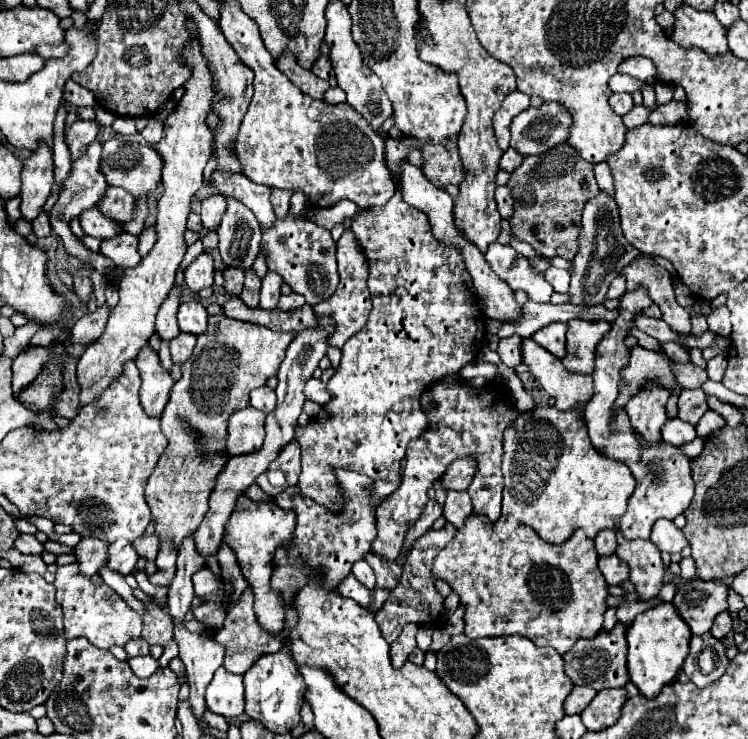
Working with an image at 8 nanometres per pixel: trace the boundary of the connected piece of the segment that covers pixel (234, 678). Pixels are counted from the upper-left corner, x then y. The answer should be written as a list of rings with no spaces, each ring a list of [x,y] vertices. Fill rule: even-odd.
[[[219,667],[207,685],[207,707],[227,719],[239,717],[245,709],[243,677],[229,673],[225,667]]]

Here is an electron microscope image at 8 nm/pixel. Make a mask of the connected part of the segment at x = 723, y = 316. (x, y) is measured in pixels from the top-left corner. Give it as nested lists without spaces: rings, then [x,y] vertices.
[[[727,305],[715,307],[715,309],[709,313],[707,323],[709,323],[709,329],[711,329],[711,331],[715,331],[715,333],[721,335],[721,337],[727,337],[727,335],[731,333],[731,321],[729,321]]]

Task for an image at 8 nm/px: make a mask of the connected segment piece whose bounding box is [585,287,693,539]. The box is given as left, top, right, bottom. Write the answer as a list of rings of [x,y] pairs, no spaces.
[[[639,287],[637,291],[627,291],[621,297],[619,305],[619,317],[611,325],[611,331],[601,339],[597,347],[597,359],[595,359],[595,371],[593,371],[593,381],[595,381],[595,395],[585,407],[585,423],[589,429],[589,439],[591,443],[609,455],[609,459],[617,459],[625,463],[635,481],[637,487],[629,499],[627,511],[623,517],[617,519],[617,531],[625,539],[649,539],[653,523],[661,517],[675,519],[679,513],[683,513],[691,499],[693,499],[693,479],[691,479],[691,469],[689,469],[689,457],[685,457],[679,447],[661,443],[659,447],[647,447],[639,437],[633,433],[627,413],[623,409],[615,409],[613,401],[617,397],[617,385],[621,381],[619,369],[629,361],[629,349],[623,345],[623,339],[627,337],[627,331],[633,327],[631,319],[635,313],[641,313],[643,307],[649,307],[653,301],[649,299],[647,291]]]

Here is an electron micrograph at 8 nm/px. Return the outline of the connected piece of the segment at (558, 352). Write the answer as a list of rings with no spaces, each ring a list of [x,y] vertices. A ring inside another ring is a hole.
[[[549,323],[547,327],[535,331],[535,335],[531,335],[531,339],[537,341],[541,347],[545,347],[555,357],[563,359],[563,355],[565,355],[565,331],[567,331],[565,323]]]

